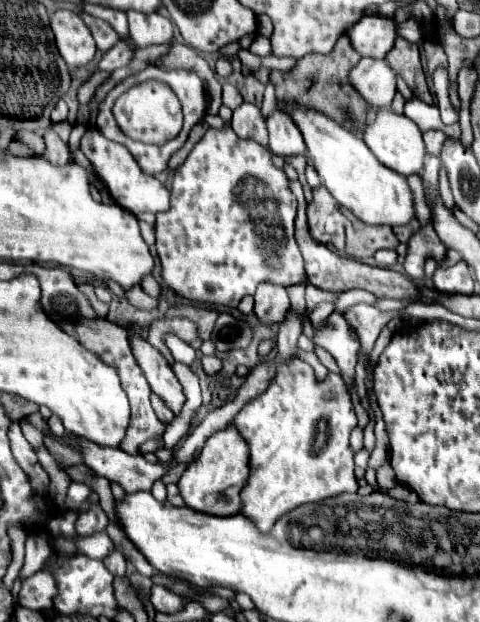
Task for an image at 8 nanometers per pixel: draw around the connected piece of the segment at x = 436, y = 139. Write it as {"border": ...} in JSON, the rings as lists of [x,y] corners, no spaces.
{"border":[[[428,130],[428,132],[424,132],[424,144],[426,144],[428,156],[438,156],[438,158],[440,158],[442,144],[444,144],[448,138],[450,138],[450,136],[446,136],[442,130]]]}

